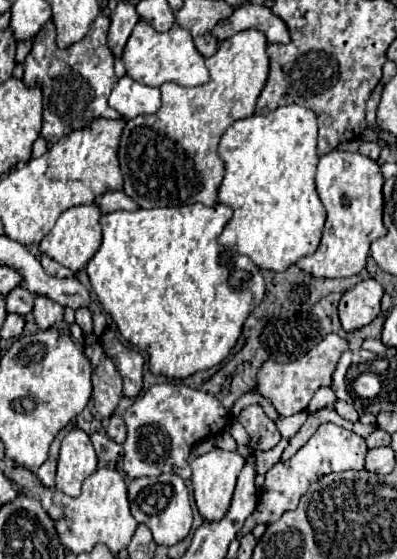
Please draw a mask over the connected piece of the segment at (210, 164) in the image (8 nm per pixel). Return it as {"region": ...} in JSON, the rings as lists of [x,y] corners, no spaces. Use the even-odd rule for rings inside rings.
{"region":[[[243,30],[243,32],[239,32],[239,34],[235,34],[235,36],[227,38],[227,40],[223,40],[221,46],[219,46],[219,52],[213,54],[213,56],[209,56],[209,58],[205,58],[205,64],[207,64],[209,74],[211,74],[211,80],[209,80],[207,84],[195,86],[195,88],[185,88],[185,86],[175,84],[175,82],[165,82],[165,84],[161,86],[161,100],[163,100],[163,104],[161,104],[159,112],[155,112],[155,114],[141,114],[141,116],[137,116],[137,118],[133,118],[133,120],[127,120],[125,130],[123,130],[123,136],[121,136],[121,144],[119,144],[119,162],[121,162],[121,172],[123,172],[123,178],[125,178],[123,190],[127,192],[127,196],[131,196],[131,198],[139,204],[139,208],[181,206],[181,204],[195,204],[195,202],[201,202],[201,204],[207,204],[207,206],[217,204],[219,186],[221,186],[223,176],[225,176],[225,162],[221,160],[221,156],[219,156],[219,152],[217,152],[219,140],[221,140],[221,136],[227,132],[227,128],[229,128],[235,120],[239,120],[239,118],[243,118],[243,116],[251,116],[251,114],[255,112],[257,98],[259,98],[259,94],[261,94],[261,90],[263,90],[263,86],[265,86],[265,82],[267,82],[267,76],[269,76],[267,44],[269,44],[269,42],[267,42],[265,34],[259,32],[259,30]]]}

